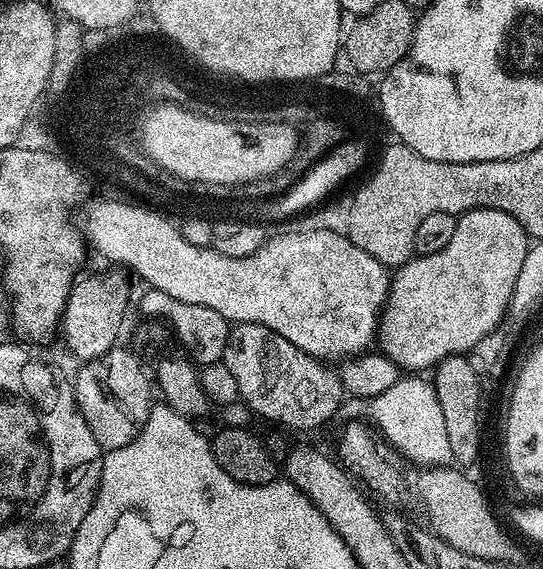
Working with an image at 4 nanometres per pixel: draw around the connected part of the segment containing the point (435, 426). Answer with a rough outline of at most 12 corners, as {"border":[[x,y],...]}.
{"border":[[404,375],[374,425],[417,466],[452,461],[431,380]]}

